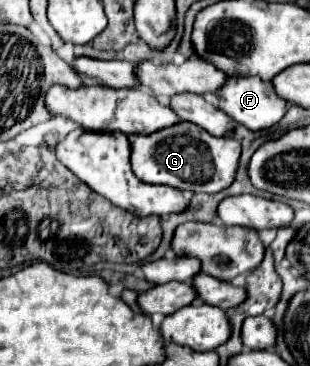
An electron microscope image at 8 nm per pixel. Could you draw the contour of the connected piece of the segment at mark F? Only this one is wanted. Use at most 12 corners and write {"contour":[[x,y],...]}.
{"contour":[[227,77],[217,107],[247,129],[275,125],[287,101],[271,81]]}

